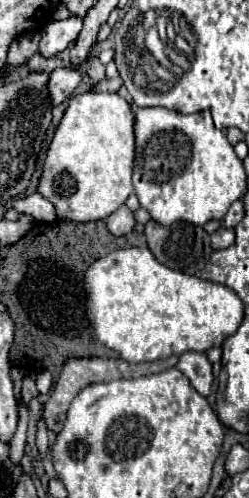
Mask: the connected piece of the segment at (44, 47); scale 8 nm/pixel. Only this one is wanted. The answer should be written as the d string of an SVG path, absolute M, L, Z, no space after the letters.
M69 17L65 21L53 21L45 27L43 37L39 41L39 55L55 57L57 53L65 51L71 43L75 43L83 21L79 17Z

